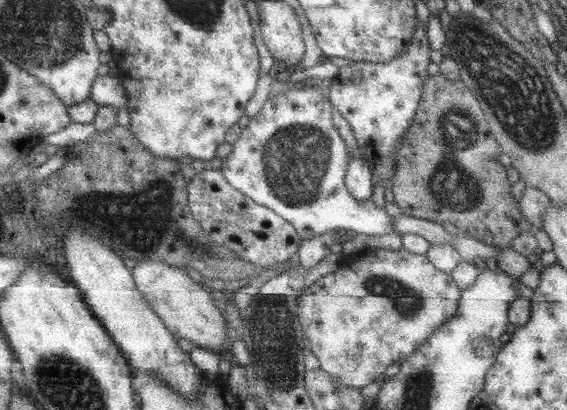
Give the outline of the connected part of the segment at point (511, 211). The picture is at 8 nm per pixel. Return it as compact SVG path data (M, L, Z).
M441 72L429 75L423 94L415 122L405 132L395 157L396 171L391 185L395 195L393 202L405 215L439 225L449 222L460 233L488 246L508 248L521 233L534 232L520 210L519 201L512 195L507 168L500 161L502 148L490 131L490 124L475 94L460 78L451 80Z

